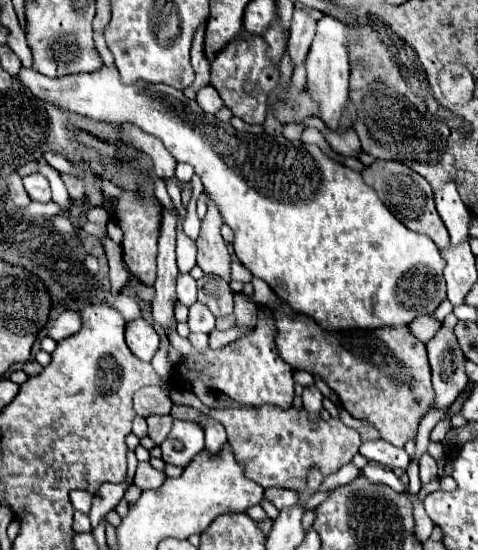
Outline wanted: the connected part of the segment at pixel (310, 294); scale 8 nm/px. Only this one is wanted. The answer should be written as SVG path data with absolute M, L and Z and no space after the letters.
M22 67L18 79L38 99L114 125L130 121L142 131L162 139L176 161L194 167L204 189L220 207L224 223L234 231L234 253L238 261L248 267L254 277L264 279L292 309L312 317L326 331L378 329L410 323L418 315L436 311L446 299L446 281L442 277L446 261L434 241L404 227L386 205L378 201L378 195L362 181L358 171L334 161L322 153L318 145L300 139L288 141L282 135L242 133L230 123L216 119L216 115L204 113L194 99L188 99L170 85L144 85L144 81L124 85L116 67L102 67L94 73L66 75L60 79Z

